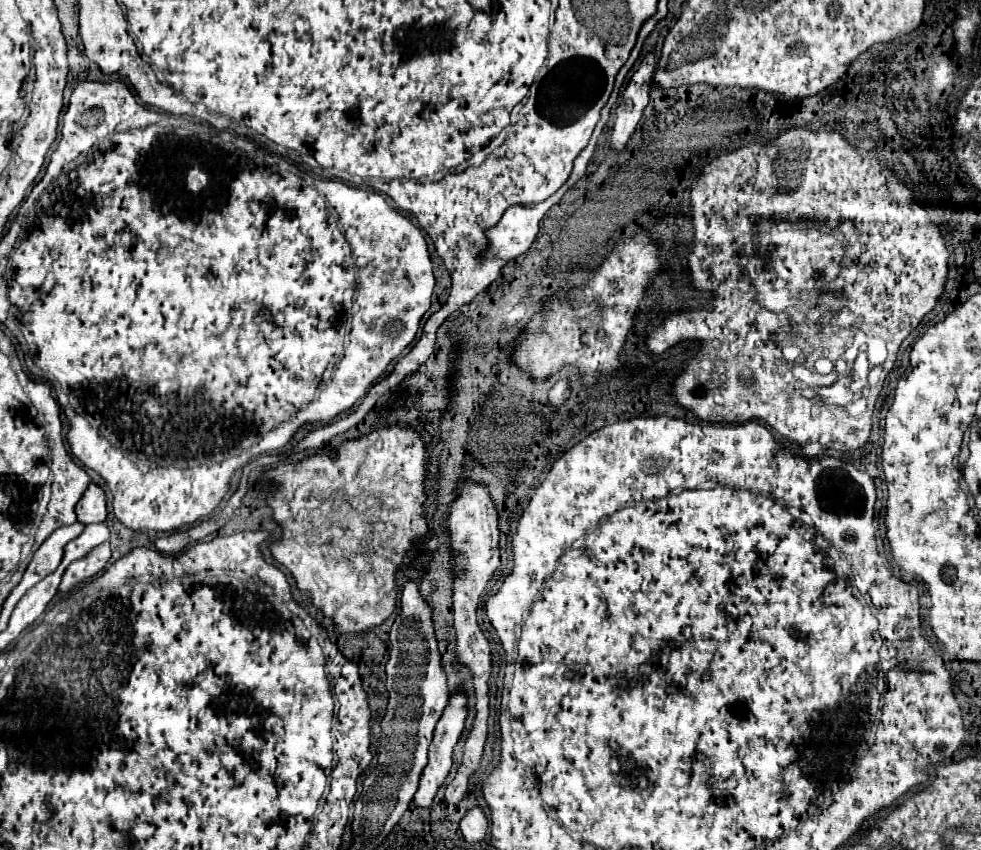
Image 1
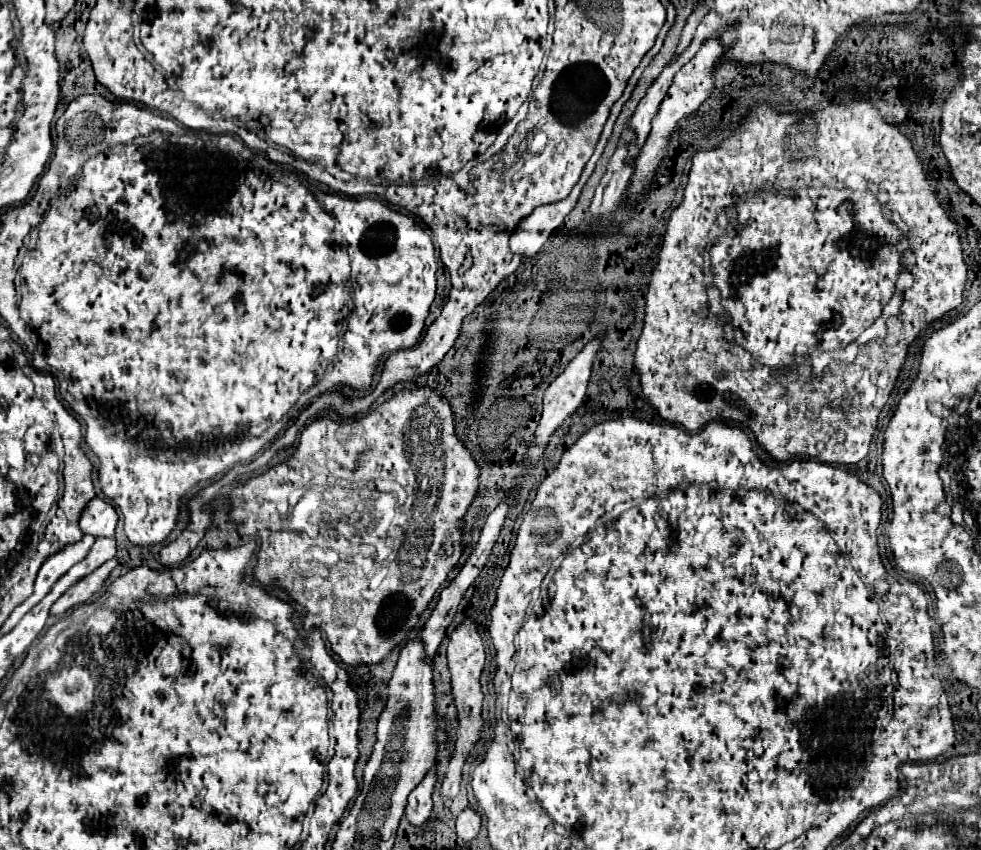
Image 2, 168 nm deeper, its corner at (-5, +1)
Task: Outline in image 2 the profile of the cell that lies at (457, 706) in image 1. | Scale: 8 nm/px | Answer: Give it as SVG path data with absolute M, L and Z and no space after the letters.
M436 767L426 773L422 783L408 795L408 805L406 805L406 817L412 825L422 825L428 821L432 815L432 791L436 785Z

